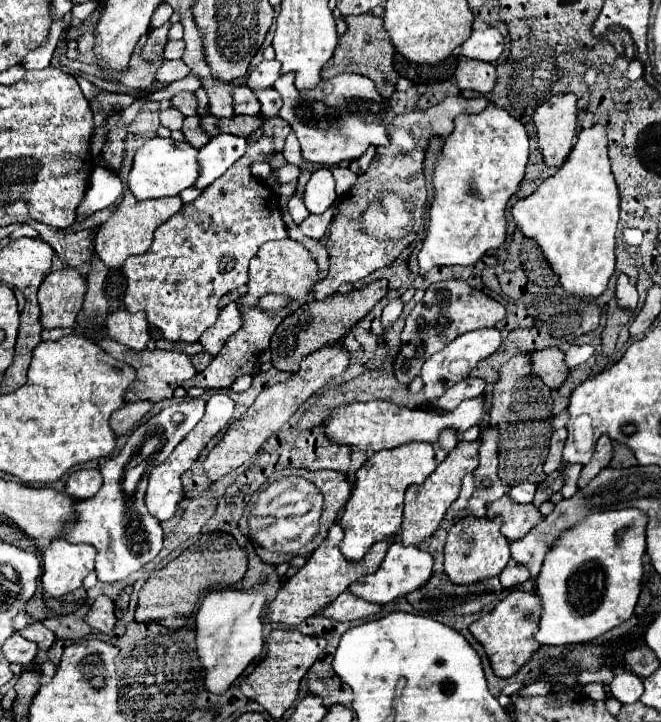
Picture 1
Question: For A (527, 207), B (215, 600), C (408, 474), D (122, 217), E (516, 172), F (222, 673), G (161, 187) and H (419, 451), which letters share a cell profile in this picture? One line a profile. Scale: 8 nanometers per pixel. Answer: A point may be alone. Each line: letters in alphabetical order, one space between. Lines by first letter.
A
B F
C H
D
E
G

